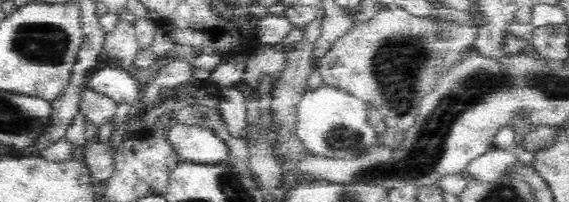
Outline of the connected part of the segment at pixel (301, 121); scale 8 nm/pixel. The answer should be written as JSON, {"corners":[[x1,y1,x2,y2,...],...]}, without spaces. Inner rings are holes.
{"corners":[[322,85,306,92,297,105,295,134,308,153,328,158,354,158,379,139,368,124,369,106,357,96,338,87]]}

